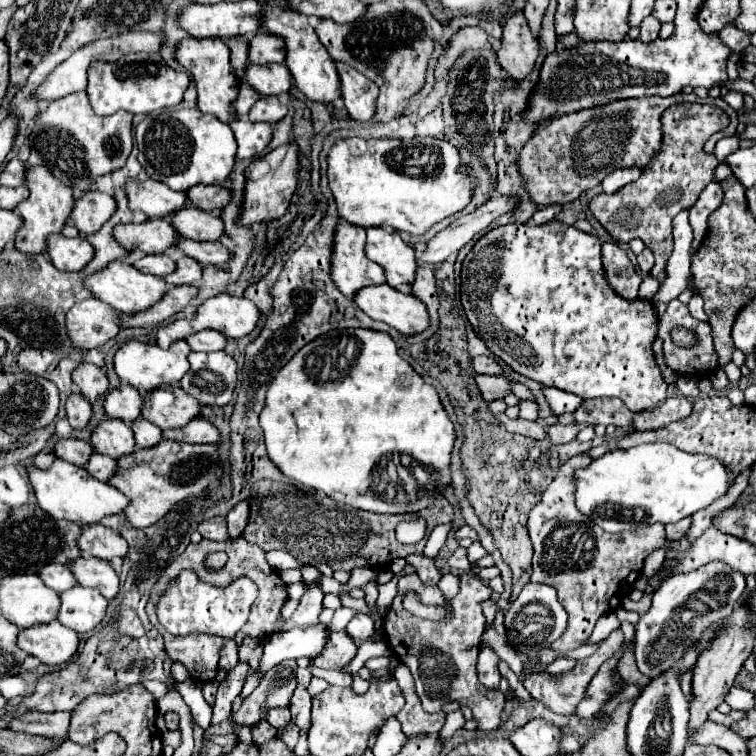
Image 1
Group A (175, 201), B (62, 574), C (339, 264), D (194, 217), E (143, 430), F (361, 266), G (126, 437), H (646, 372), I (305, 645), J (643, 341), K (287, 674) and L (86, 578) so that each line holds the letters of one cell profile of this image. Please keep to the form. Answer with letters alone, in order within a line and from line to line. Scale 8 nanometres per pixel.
A
B
C F
D
E
G
H J
I
K
L

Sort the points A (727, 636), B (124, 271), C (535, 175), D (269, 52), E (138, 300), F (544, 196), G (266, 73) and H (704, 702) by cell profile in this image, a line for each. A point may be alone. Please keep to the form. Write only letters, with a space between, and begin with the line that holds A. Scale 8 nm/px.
A H
B E
C F
D
G

